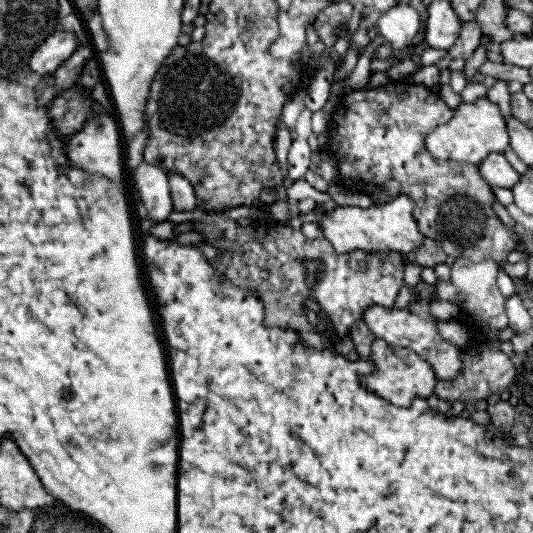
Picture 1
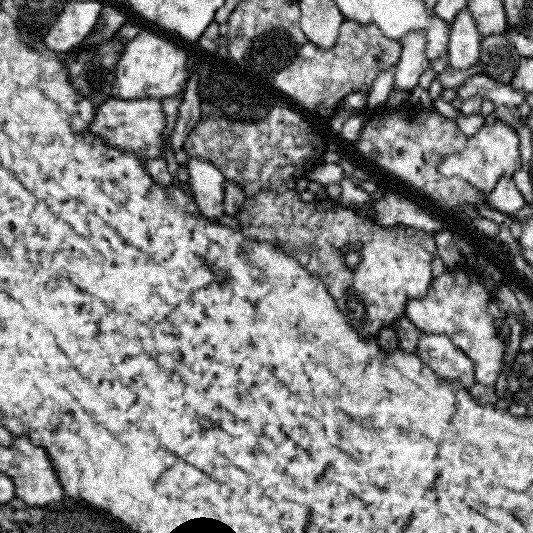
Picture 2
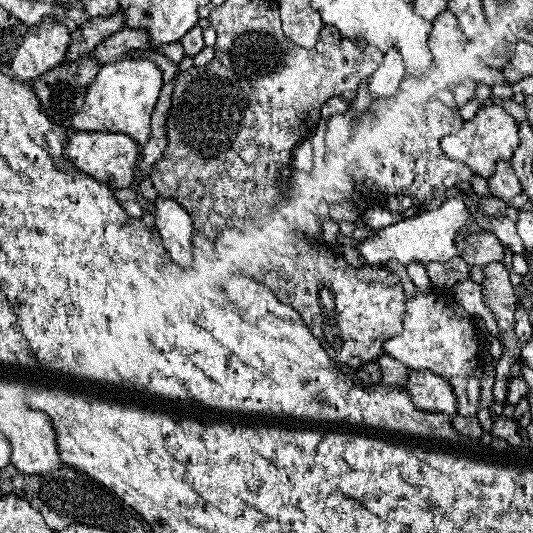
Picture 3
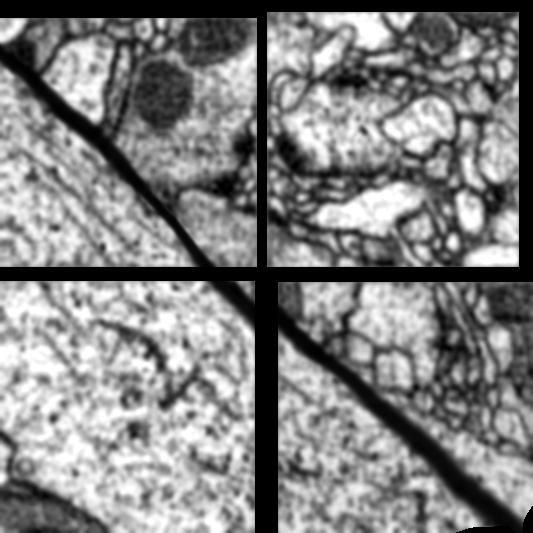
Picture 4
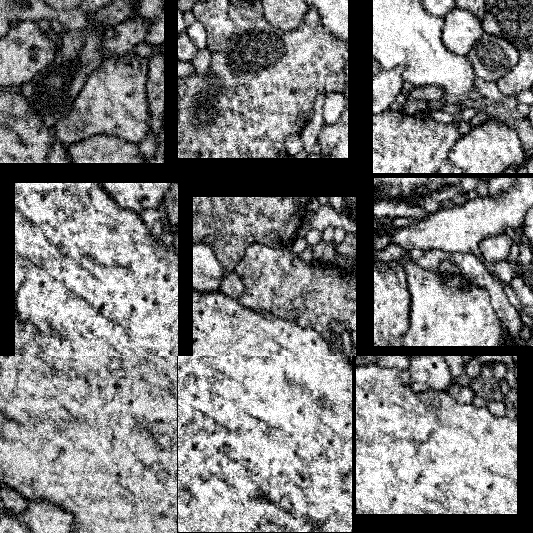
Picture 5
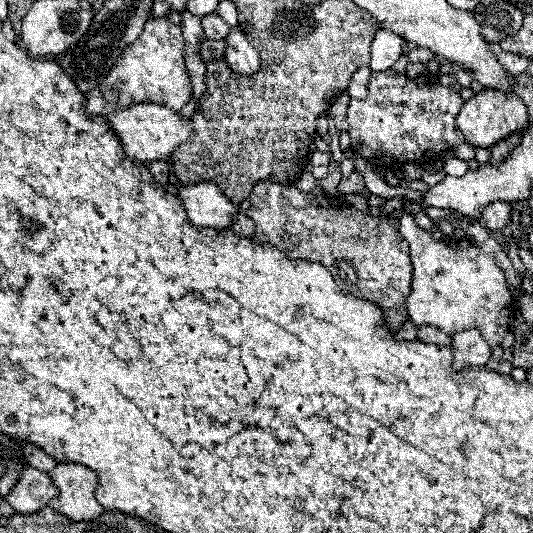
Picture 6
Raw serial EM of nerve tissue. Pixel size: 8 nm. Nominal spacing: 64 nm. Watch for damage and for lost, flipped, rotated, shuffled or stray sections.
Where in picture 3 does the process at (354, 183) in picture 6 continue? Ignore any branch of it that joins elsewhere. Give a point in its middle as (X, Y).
(342, 212)

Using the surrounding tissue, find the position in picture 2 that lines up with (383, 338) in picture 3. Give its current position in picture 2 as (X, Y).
(406, 303)

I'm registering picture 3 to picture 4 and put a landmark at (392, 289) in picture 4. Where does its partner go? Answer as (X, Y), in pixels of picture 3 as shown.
(432, 311)

